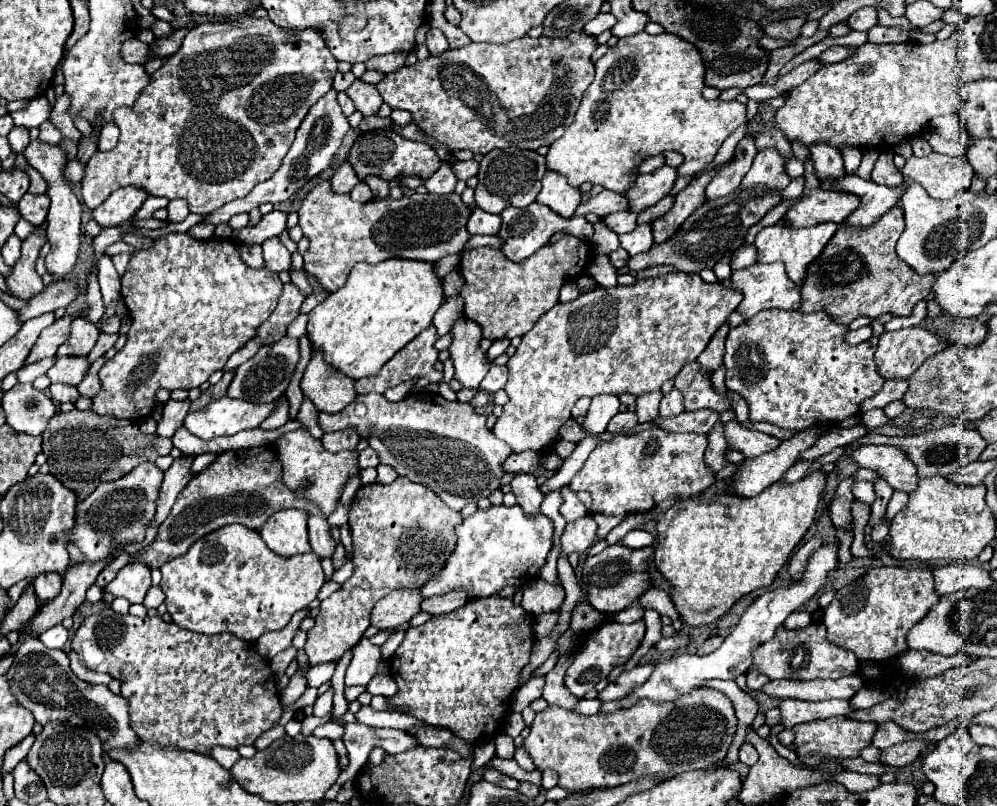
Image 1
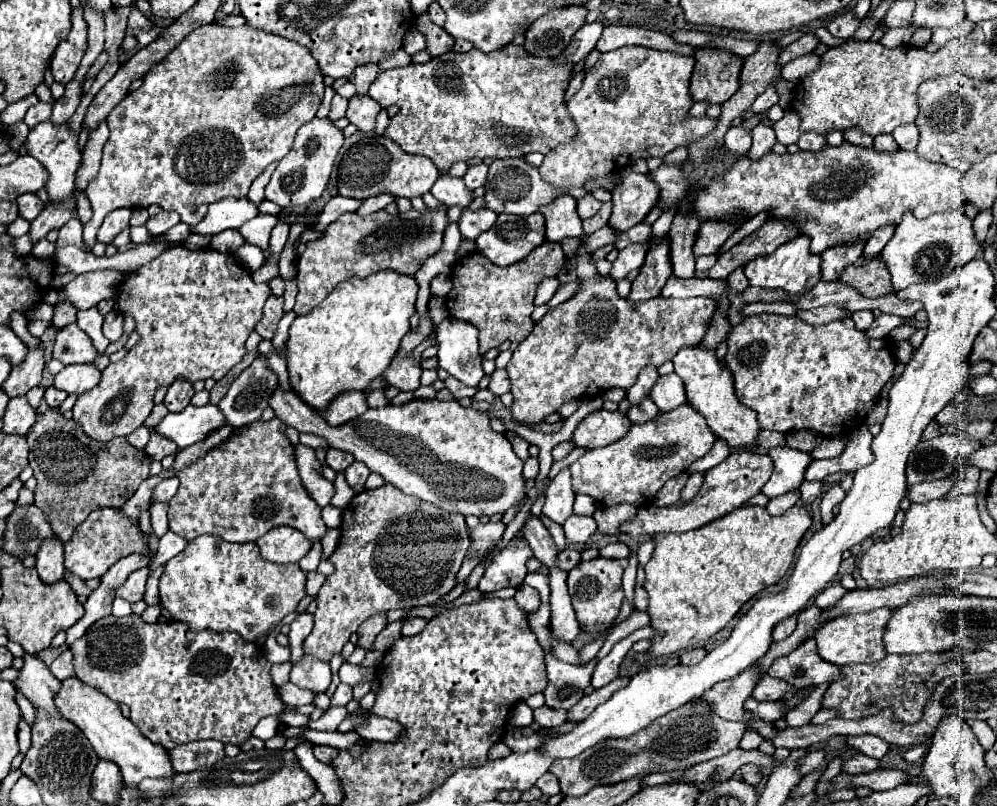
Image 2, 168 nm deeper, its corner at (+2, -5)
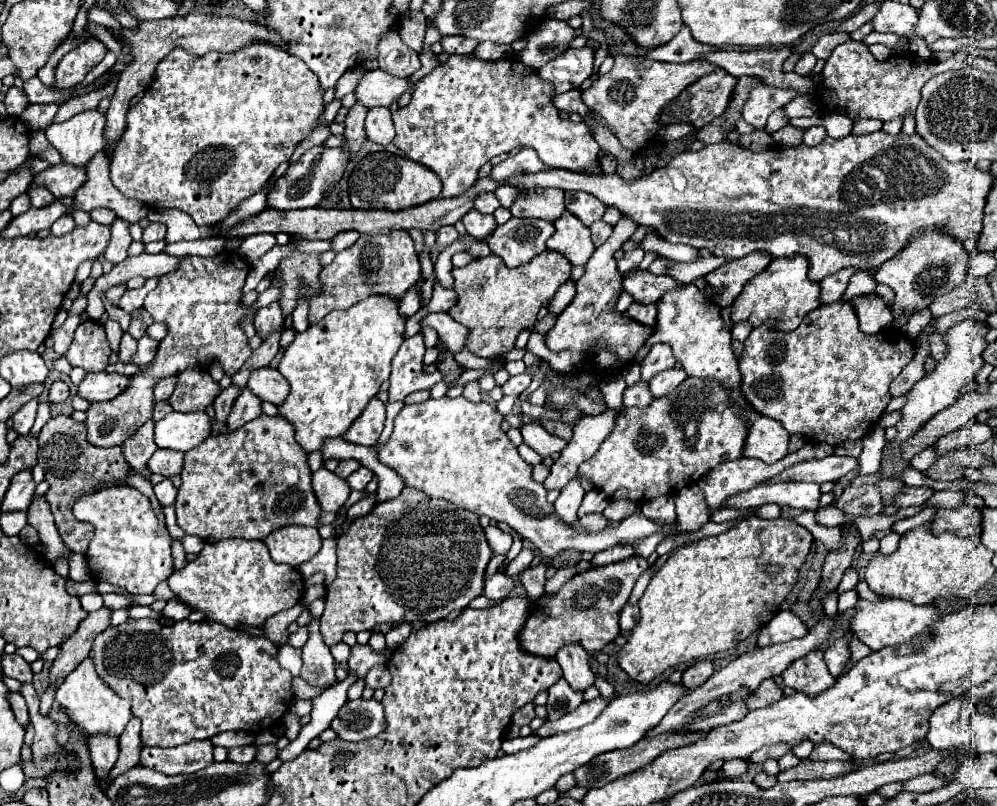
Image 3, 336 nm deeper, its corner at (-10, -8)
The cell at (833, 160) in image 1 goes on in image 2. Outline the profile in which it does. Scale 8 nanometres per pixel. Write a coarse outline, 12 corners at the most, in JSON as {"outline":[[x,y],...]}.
{"outline":[[815,132],[801,134],[797,146],[821,152],[827,140]]}

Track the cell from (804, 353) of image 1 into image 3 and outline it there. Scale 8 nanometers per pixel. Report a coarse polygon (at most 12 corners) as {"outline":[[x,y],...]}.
{"outline":[[845,301],[757,327],[741,393],[787,433],[863,439],[913,359]]}

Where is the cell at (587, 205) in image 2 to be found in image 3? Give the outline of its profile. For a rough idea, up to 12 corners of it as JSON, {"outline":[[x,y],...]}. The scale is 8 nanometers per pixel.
{"outline":[[565,191],[567,211],[587,227],[601,219],[605,205],[581,191]]}

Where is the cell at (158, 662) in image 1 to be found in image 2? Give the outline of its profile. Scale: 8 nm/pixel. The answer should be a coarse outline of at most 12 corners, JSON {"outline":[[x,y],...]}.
{"outline":[[105,616],[75,674],[155,744],[241,746],[283,704],[235,632]]}

